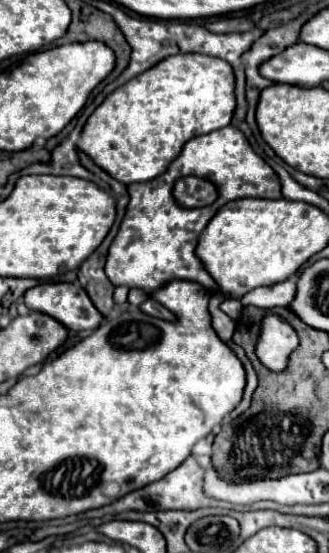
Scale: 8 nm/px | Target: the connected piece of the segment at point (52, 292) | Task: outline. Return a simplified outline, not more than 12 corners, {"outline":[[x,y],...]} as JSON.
{"outline":[[39,284],[23,298],[73,332],[103,322],[79,284]]}

